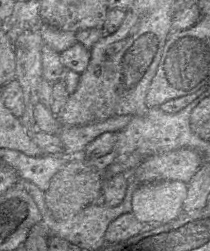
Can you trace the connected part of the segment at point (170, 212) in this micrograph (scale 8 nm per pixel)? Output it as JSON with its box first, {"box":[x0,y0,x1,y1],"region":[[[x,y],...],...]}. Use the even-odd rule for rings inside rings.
{"box":[132,181,188,223],"region":[[[162,181],[141,184],[132,196],[132,213],[143,223],[167,223],[183,213],[188,183]]]}

